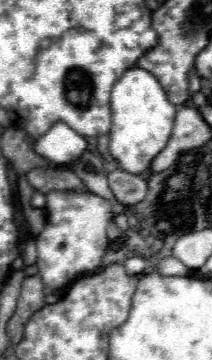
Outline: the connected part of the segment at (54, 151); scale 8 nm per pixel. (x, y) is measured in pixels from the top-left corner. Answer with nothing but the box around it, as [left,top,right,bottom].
[34,122,88,168]

